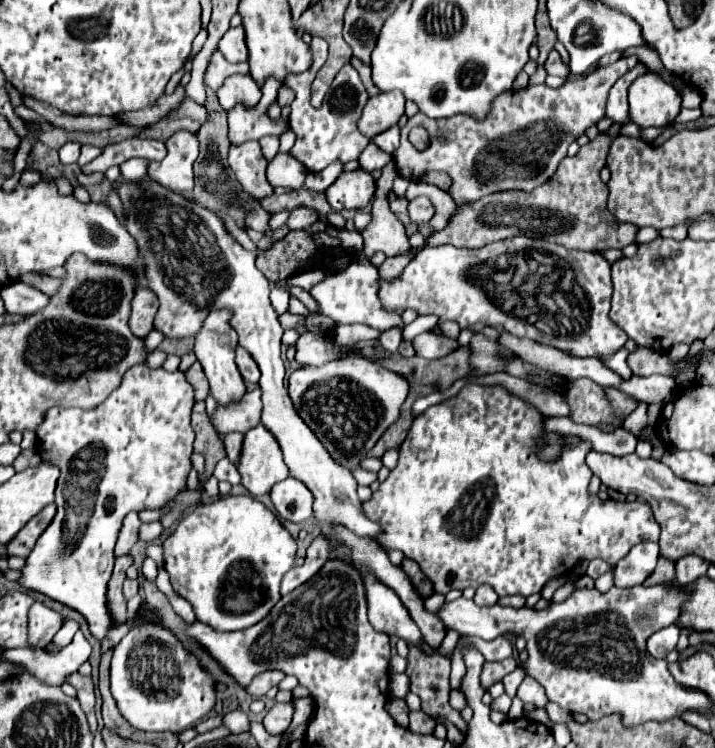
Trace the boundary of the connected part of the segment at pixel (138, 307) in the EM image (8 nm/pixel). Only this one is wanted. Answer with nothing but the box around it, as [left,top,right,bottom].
[129,286,159,338]

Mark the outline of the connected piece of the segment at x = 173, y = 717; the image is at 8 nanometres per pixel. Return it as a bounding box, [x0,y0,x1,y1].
[111,620,217,732]

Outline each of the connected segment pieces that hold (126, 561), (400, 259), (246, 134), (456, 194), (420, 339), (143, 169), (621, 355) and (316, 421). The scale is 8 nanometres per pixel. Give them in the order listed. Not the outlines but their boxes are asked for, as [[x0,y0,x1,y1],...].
[[107,556,133,626],[379,254,409,278],[229,78,289,144],[393,56,637,202],[413,332,457,358],[120,158,148,182],[603,348,633,378],[289,356,409,470]]

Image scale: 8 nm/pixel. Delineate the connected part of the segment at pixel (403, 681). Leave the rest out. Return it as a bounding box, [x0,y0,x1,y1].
[389,674,410,698]

